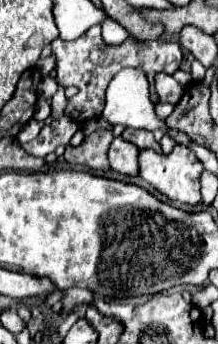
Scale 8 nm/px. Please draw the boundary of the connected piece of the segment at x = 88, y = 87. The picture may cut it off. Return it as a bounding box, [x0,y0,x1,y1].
[51,26,183,122]

